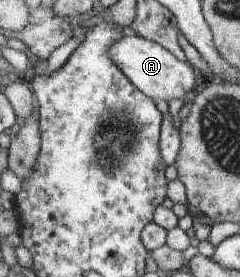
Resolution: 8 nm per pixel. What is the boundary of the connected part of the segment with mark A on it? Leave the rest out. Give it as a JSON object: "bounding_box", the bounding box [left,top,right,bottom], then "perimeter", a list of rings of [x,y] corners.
{"bounding_box":[111,34,199,103],"perimeter":[[[137,34],[123,36],[111,47],[111,55],[128,79],[156,103],[164,100],[168,103],[176,99],[186,101],[194,96],[194,90],[198,86],[199,72],[192,67],[190,62],[180,60],[158,42]]]}

